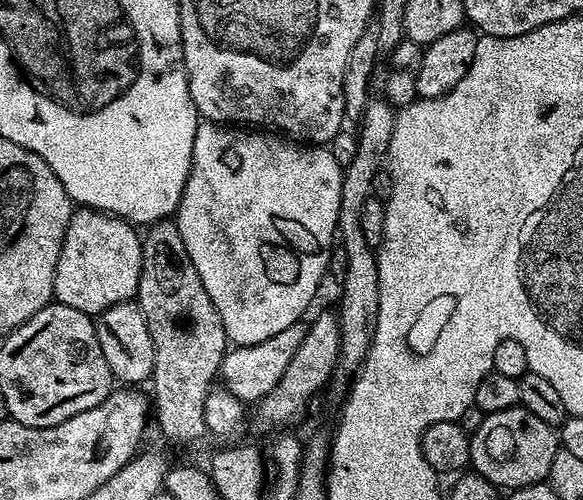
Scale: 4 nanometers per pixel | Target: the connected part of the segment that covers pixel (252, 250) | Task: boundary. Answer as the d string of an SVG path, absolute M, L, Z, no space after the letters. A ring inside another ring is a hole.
M207 120L196 127L194 148L192 149L192 167L188 173L186 186L182 192L180 207L176 210L174 221L178 232L182 232L182 240L186 244L186 252L198 268L198 276L202 276L202 285L210 292L210 300L214 300L214 308L218 308L218 316L222 316L222 328L226 328L226 336L232 346L249 346L262 344L262 340L270 340L270 336L278 336L290 324L301 321L308 310L308 305L316 298L320 290L320 281L328 274L328 257L334 245L338 208L342 200L342 180L344 172L334 160L331 149L324 144L301 144L288 136L276 132L253 132L248 128L237 128L232 124L217 124Z

